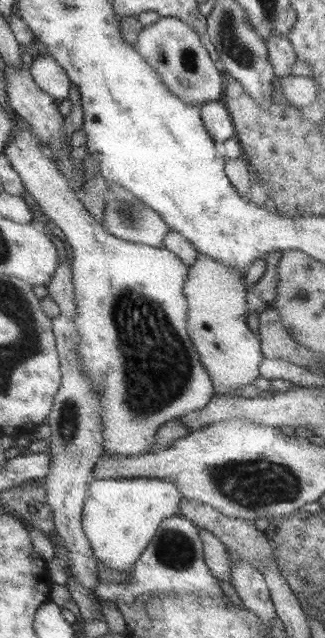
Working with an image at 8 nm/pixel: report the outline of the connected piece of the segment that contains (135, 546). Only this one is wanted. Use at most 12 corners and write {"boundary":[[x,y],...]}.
{"boundary":[[158,478],[93,480],[81,527],[127,571],[183,499]]}

